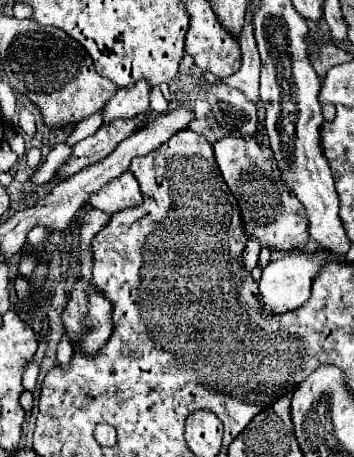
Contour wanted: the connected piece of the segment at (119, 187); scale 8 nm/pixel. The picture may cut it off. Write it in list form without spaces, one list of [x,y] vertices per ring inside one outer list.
[[[131,170],[119,174],[111,182],[107,182],[101,190],[93,192],[89,198],[91,208],[99,208],[103,212],[119,212],[123,208],[131,208],[141,202],[143,202],[141,190]]]

